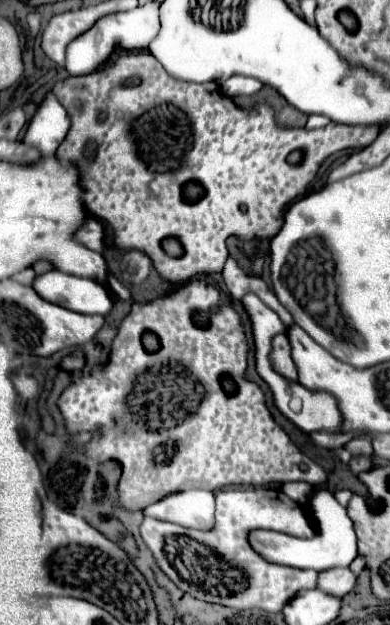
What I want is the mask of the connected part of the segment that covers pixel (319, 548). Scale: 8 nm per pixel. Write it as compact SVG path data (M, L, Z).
M327 489L315 491L311 497L311 511L313 519L317 523L317 535L311 539L297 539L283 533L271 533L265 529L255 529L249 535L249 545L267 561L289 565L297 569L313 569L313 571L325 571L333 567L349 567L351 561L357 557L357 539L353 531L353 523L345 511L343 505L335 501L335 497Z

